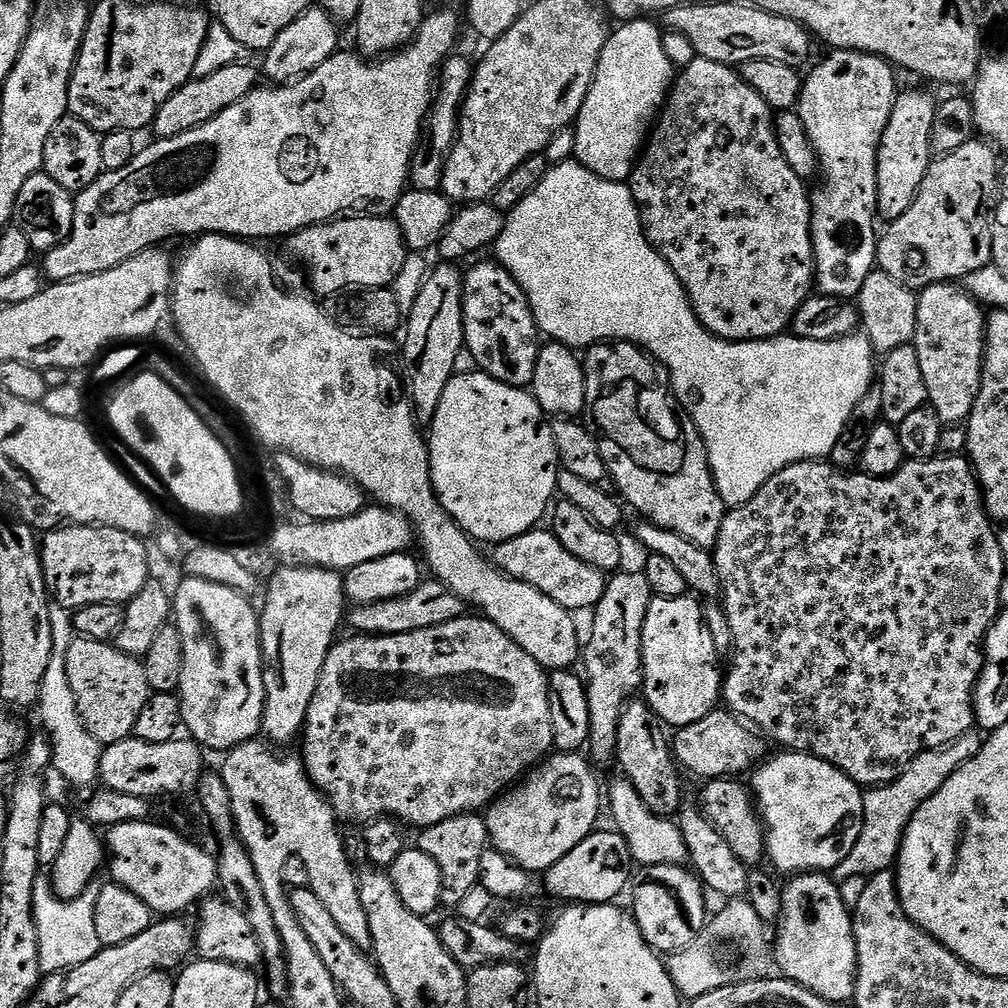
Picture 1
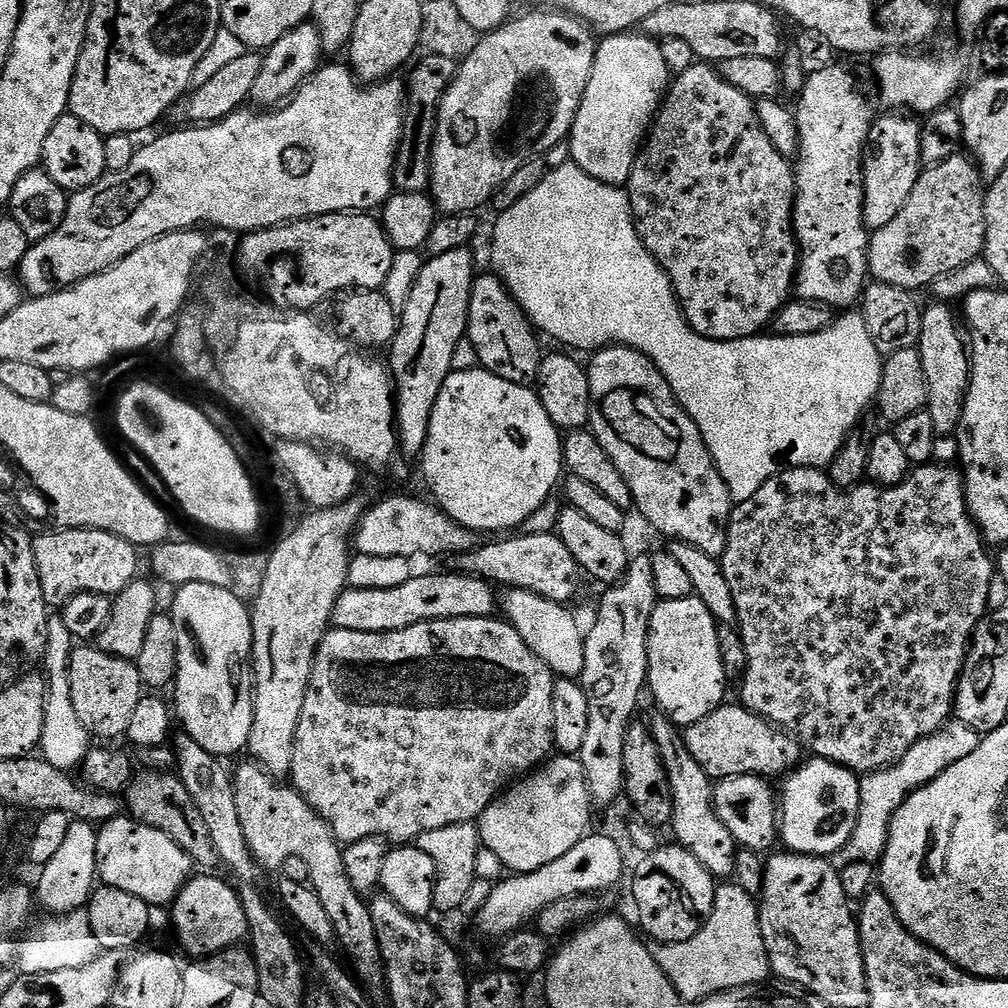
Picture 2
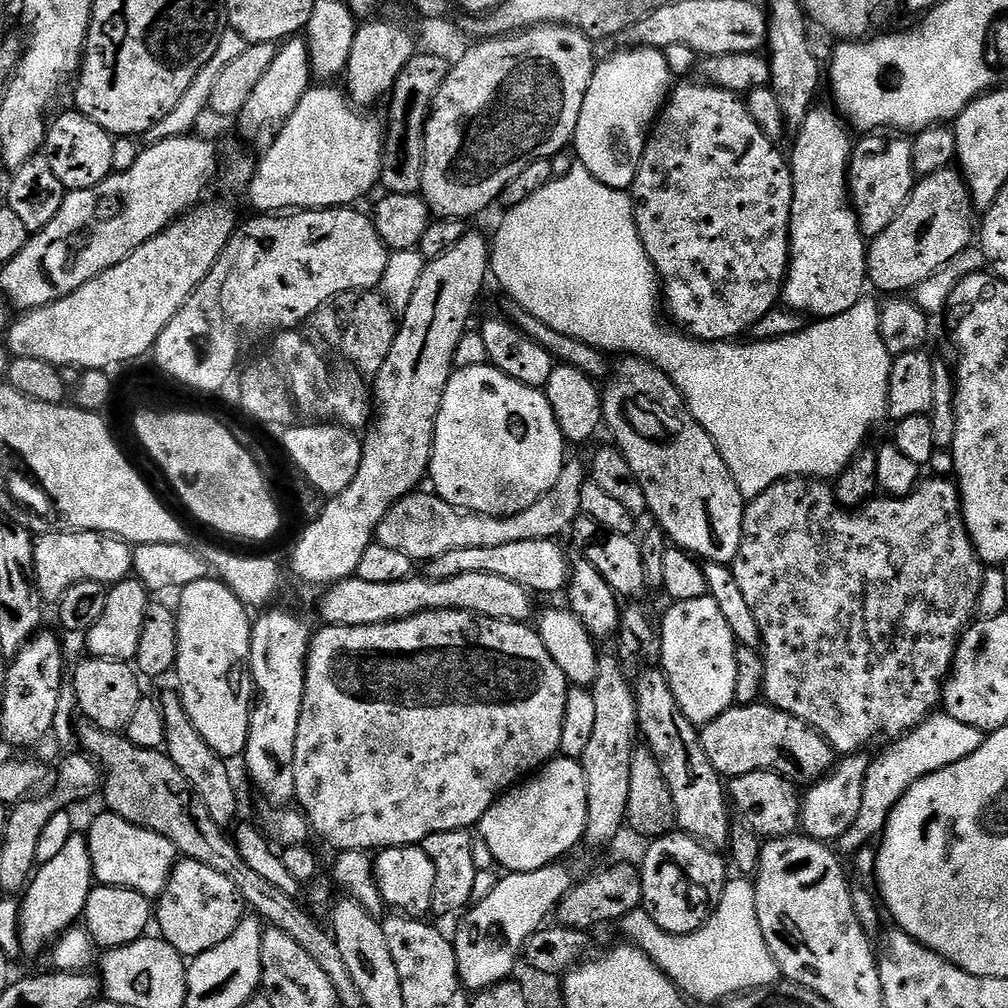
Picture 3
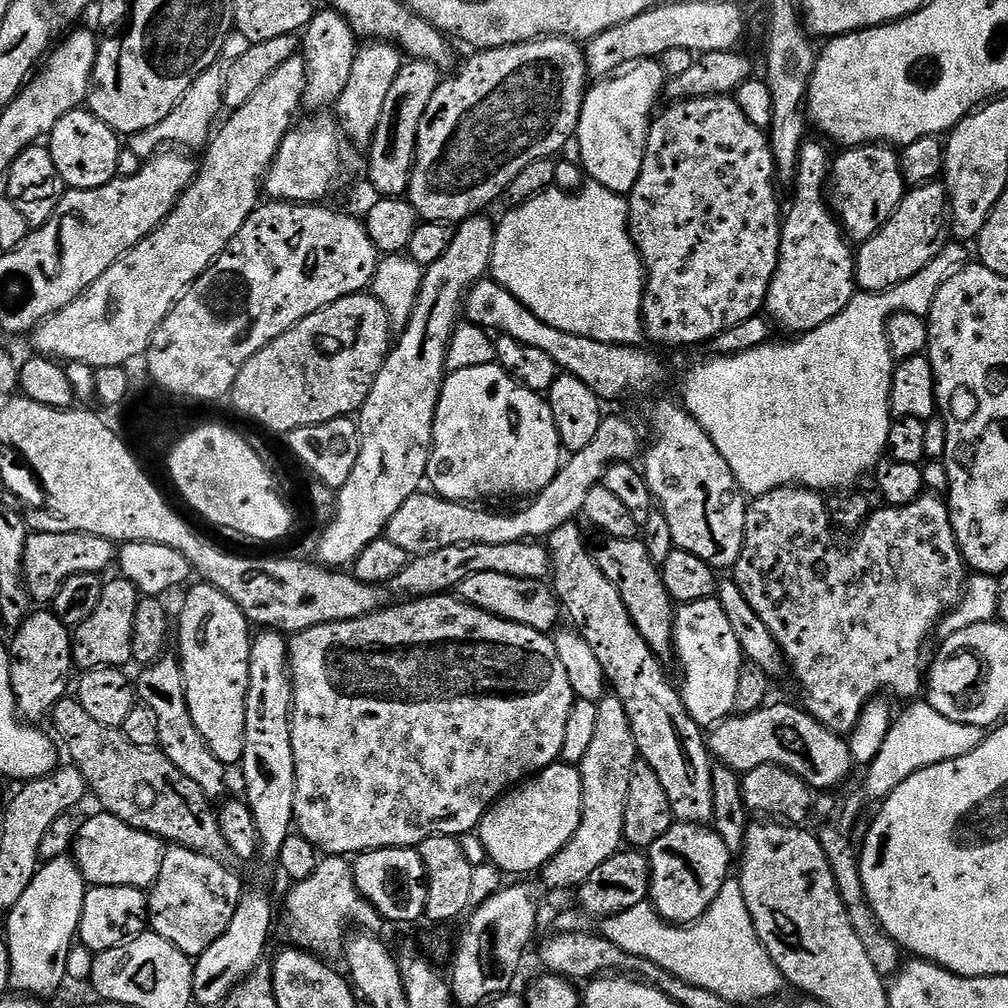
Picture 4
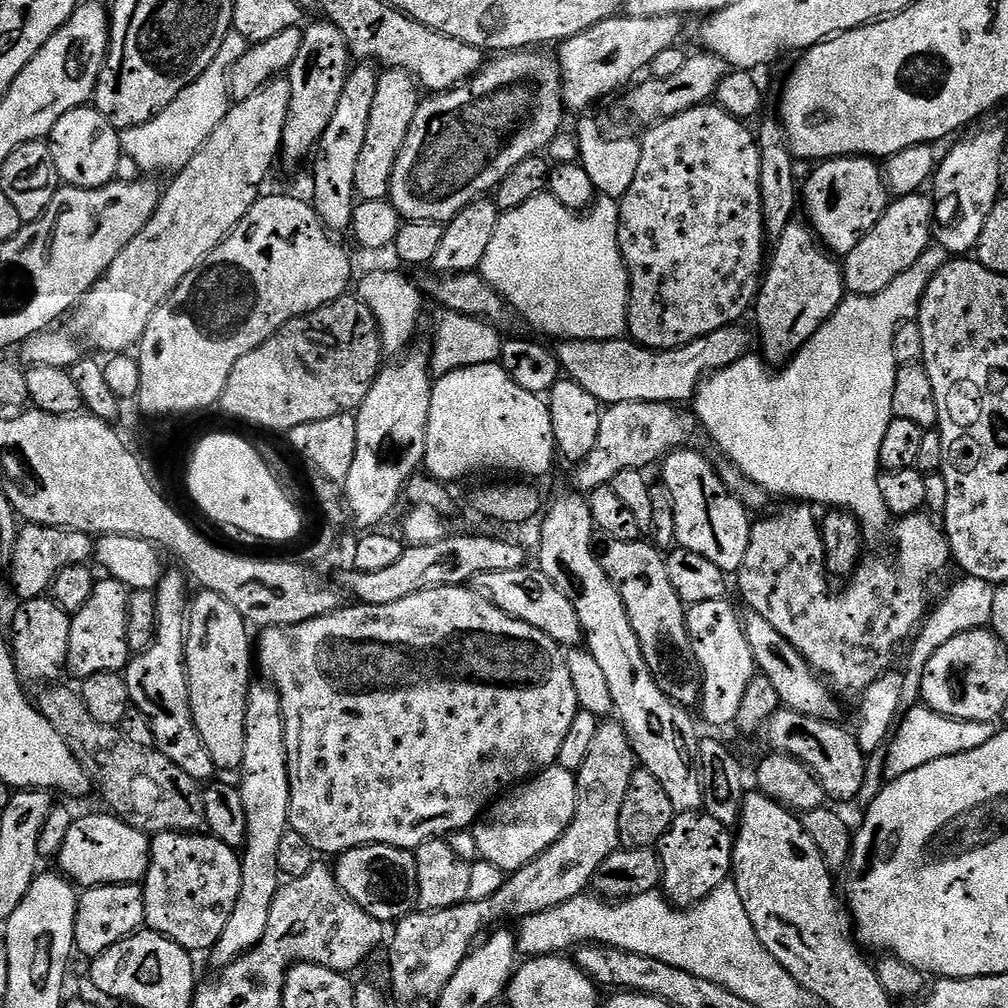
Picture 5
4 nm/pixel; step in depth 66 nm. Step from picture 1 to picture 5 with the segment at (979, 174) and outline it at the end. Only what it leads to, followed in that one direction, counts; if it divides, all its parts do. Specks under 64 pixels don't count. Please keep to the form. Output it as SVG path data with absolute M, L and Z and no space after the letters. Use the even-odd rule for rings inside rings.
M917 194L914 196L902 196L893 199L888 205L888 209L878 218L878 226L850 250L850 254L843 257L842 267L844 269L844 287L853 296L873 296L898 274L906 274L918 258L930 247L934 240L934 221L936 210L931 195Z

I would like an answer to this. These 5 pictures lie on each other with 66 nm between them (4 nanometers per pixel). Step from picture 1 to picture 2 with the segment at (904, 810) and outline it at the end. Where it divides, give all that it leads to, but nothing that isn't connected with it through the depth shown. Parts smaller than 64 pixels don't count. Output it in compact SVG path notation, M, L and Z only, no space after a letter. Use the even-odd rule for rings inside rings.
M949 722L934 734L914 742L910 750L897 764L883 768L880 772L870 772L860 776L860 805L858 806L858 822L854 826L854 834L842 850L838 850L830 858L832 865L838 870L852 868L855 864L872 864L883 857L888 845L888 831L892 825L892 815L900 809L902 802L912 792L917 792L922 785L936 780L954 762L962 762L966 754L974 754L978 750L982 736L970 726L959 722Z

